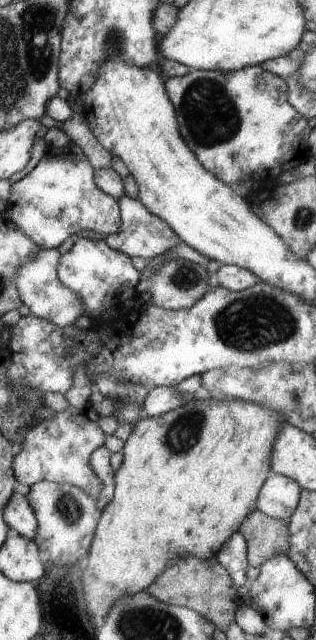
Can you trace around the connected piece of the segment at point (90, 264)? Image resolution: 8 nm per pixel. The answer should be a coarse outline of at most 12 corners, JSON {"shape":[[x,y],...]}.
{"shape":[[78,239],[58,276],[86,315],[139,298],[131,257]]}

